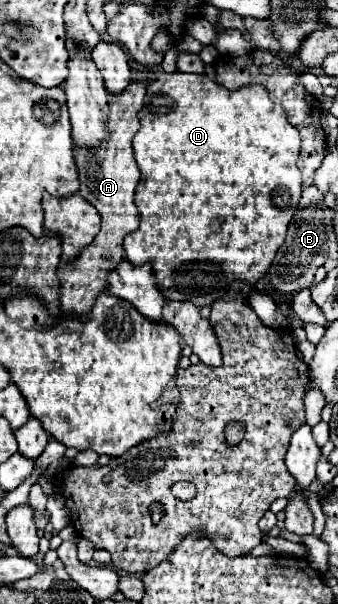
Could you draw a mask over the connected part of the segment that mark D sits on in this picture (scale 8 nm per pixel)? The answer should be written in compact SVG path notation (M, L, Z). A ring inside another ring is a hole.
M174 70L174 72L162 72L160 78L156 78L148 86L144 106L138 118L140 118L140 130L134 136L134 156L142 172L142 178L136 188L134 204L138 206L138 212L140 212L140 226L138 230L126 234L124 238L126 258L136 266L144 262L152 264L154 278L156 278L156 284L164 300L188 300L196 304L198 308L212 306L212 302L224 298L228 292L228 286L234 280L246 280L250 284L256 284L266 274L270 262L274 260L276 250L282 246L286 238L286 228L296 212L300 192L302 192L302 176L300 176L300 170L296 168L296 160L300 152L300 136L298 136L298 130L286 120L284 108L274 104L268 96L268 90L260 84L250 84L250 86L240 86L238 90L228 90L220 86L218 82L210 80L206 74L188 74L188 72Z

